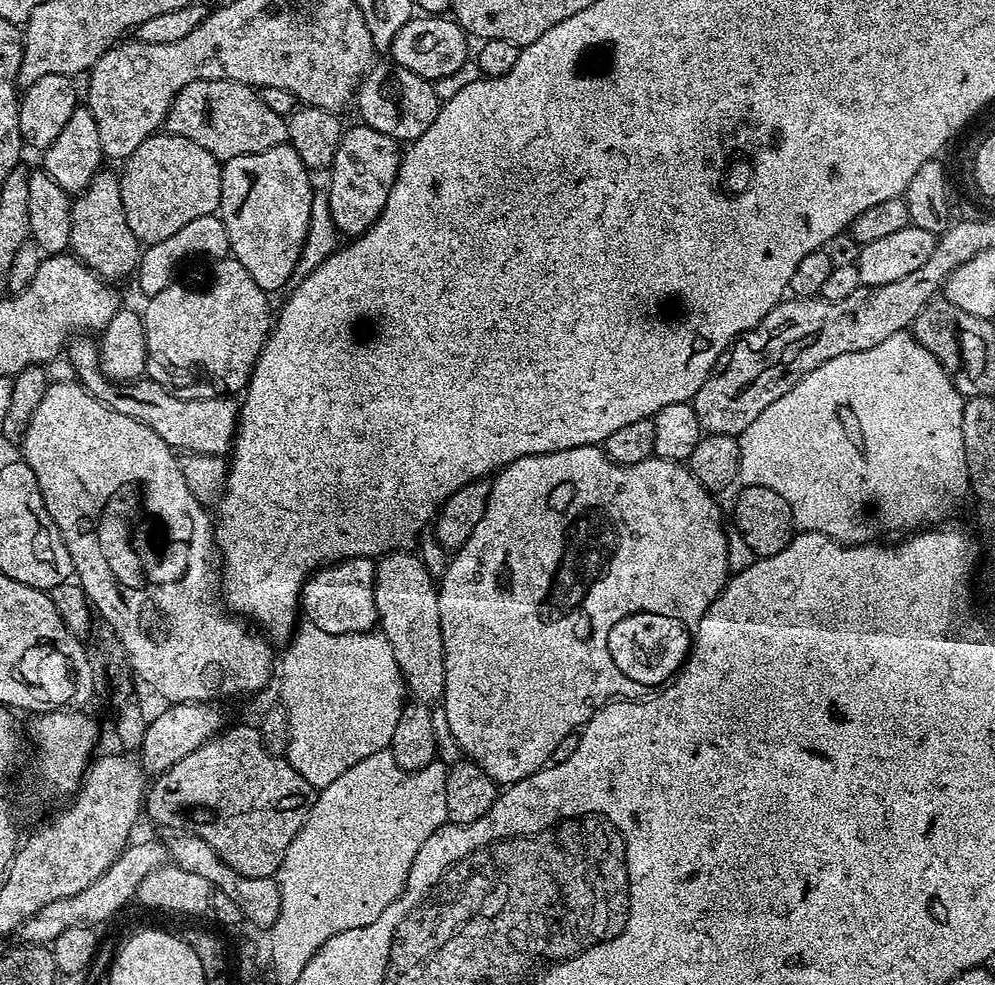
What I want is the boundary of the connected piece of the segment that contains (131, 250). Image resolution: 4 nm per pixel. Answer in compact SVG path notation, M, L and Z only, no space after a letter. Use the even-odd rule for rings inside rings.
M101 170L96 177L85 186L81 192L75 193L70 210L70 252L76 259L81 260L91 272L96 272L102 279L109 282L124 280L133 275L140 262L142 245L134 238L134 230L126 223L126 210L122 210L122 190L120 178L115 171Z

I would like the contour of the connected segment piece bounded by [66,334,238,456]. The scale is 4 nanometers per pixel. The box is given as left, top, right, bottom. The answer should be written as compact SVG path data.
M88 334L77 335L67 345L66 359L73 366L75 379L89 394L106 406L118 410L118 414L126 414L126 418L134 418L150 426L150 430L158 434L158 438L162 438L162 442L169 444L173 450L184 454L197 452L203 456L224 456L231 449L238 419L238 404L232 396L187 400L178 398L158 382L147 378L131 382L110 380L100 369L97 341Z

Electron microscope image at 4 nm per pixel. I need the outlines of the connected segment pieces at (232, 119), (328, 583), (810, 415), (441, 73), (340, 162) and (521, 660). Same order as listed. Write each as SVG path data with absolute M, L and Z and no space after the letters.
M195 80L190 82L190 86L182 86L170 106L163 127L171 135L198 142L202 150L214 154L221 162L242 154L270 150L288 139L287 119L274 114L252 85L233 80Z
M359 556L349 560L337 560L331 566L321 566L308 577L300 593L300 608L307 623L326 630L326 634L354 634L370 632L377 627L374 586L376 560Z
M905 330L898 334L890 334L890 338L885 338L883 342L878 342L878 346L870 346L870 350L858 350L850 354L838 354L838 358L830 358L830 362L826 362L822 366L810 370L810 374L806 374L806 378L802 378L790 391L786 394L782 394L782 398L778 398L778 402L770 402L770 406L766 406L766 410L762 410L762 414L758 414L758 418L754 418L754 422L750 422L750 426L746 426L746 430L740 433L738 437L740 442L739 483L744 486L766 486L770 490L782 494L782 498L786 498L786 506L790 506L793 525L795 525L799 531L826 534L830 538L837 540L840 544L870 544L879 541L881 539L880 528L884 532L904 532L900 534L912 534L921 526L939 525L941 521L943 521L940 519L948 512L948 495L952 492L951 484L956 484L959 480L961 483L966 476L966 462L964 461L964 447L962 446L962 410L964 409L964 401L965 397L960 395L960 391L954 386L954 382L949 378L947 370L938 362L938 358L931 356L931 354L916 341L916 337L912 335L911 331Z
M416 14L398 30L398 34L394 34L390 60L426 81L441 82L454 75L467 60L469 63L468 43L469 37L455 19L444 14Z
M363 122L357 125L357 128L349 127L341 138L338 154L334 156L330 169L332 177L326 185L330 198L330 214L334 214L334 226L344 238L361 236L382 214L386 198L390 198L394 178L398 178L402 155L402 148L397 140Z
M591 444L590 446L574 446L570 450L558 450L550 454L538 454L537 456L527 456L526 458L518 458L514 462L504 465L499 472L491 477L490 483L492 489L488 495L486 502L486 512L482 514L482 518L478 521L478 526L474 526L474 534L470 534L470 538L466 538L466 542L456 552L451 553L450 559L447 561L444 575L438 580L438 622L442 630L442 650L444 651L444 661L446 662L446 686L444 687L444 699L442 706L446 710L447 721L450 724L450 730L457 740L461 753L472 763L482 769L491 780L495 780L497 785L507 786L509 784L517 784L519 780L525 780L528 776L533 776L535 772L540 771L551 761L554 750L558 750L558 742L562 742L562 738L573 735L577 730L584 727L588 723L590 717L595 714L599 708L604 705L602 698L606 692L602 692L600 688L600 668L604 664L604 656L606 650L610 652L610 634L612 634L612 622L618 620L622 614L630 612L630 610L656 610L656 612L664 612L664 614L672 614L672 616L682 616L686 622L694 625L696 628L698 622L702 622L702 618L706 614L706 610L720 596L720 591L730 579L728 571L728 563L726 562L726 538L728 532L724 524L720 521L720 508L716 505L717 497L708 489L703 488L698 482L698 478L694 478L692 471L687 468L679 460L664 460L661 456L652 455L646 462L634 462L633 464L619 464L614 462L605 454L603 447Z

